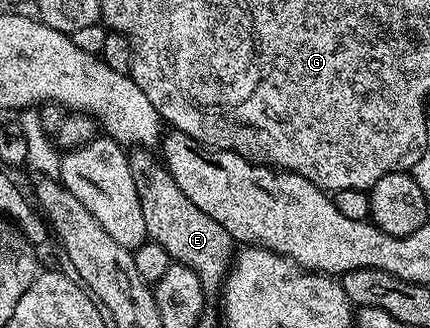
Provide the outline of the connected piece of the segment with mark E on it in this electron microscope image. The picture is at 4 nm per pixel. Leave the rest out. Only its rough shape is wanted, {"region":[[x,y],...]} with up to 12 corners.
{"region":[[150,150],[127,164],[147,238],[218,292],[236,240]]}

